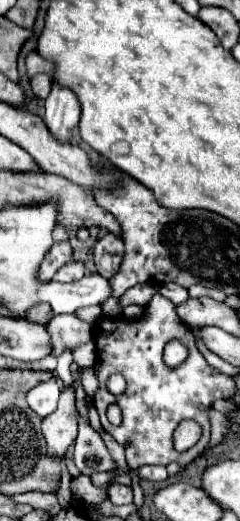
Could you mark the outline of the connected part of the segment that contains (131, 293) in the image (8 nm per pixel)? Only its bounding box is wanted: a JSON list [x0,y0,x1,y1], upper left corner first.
[119,282,158,308]

